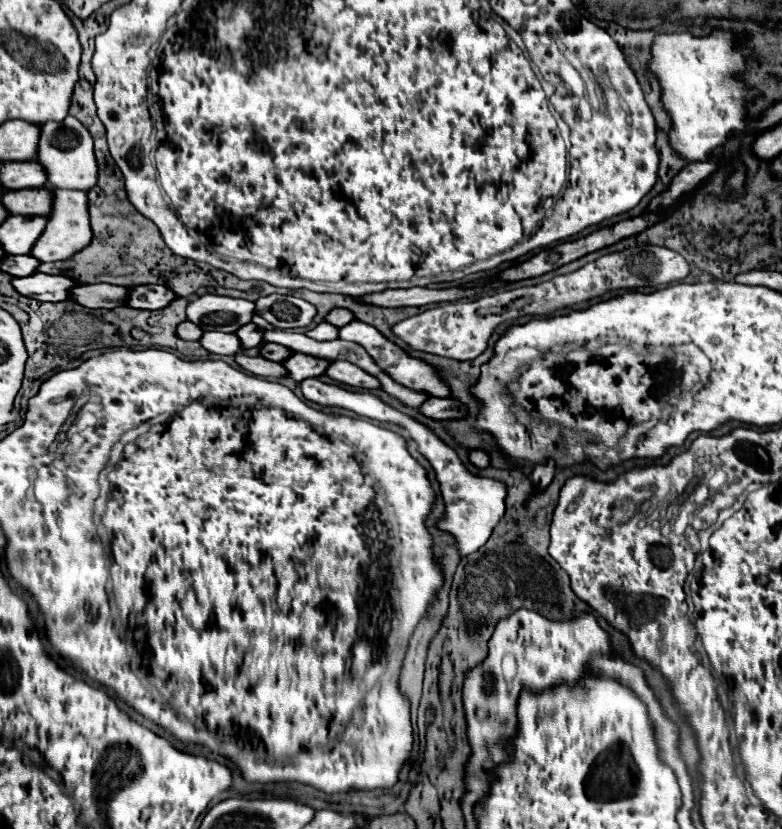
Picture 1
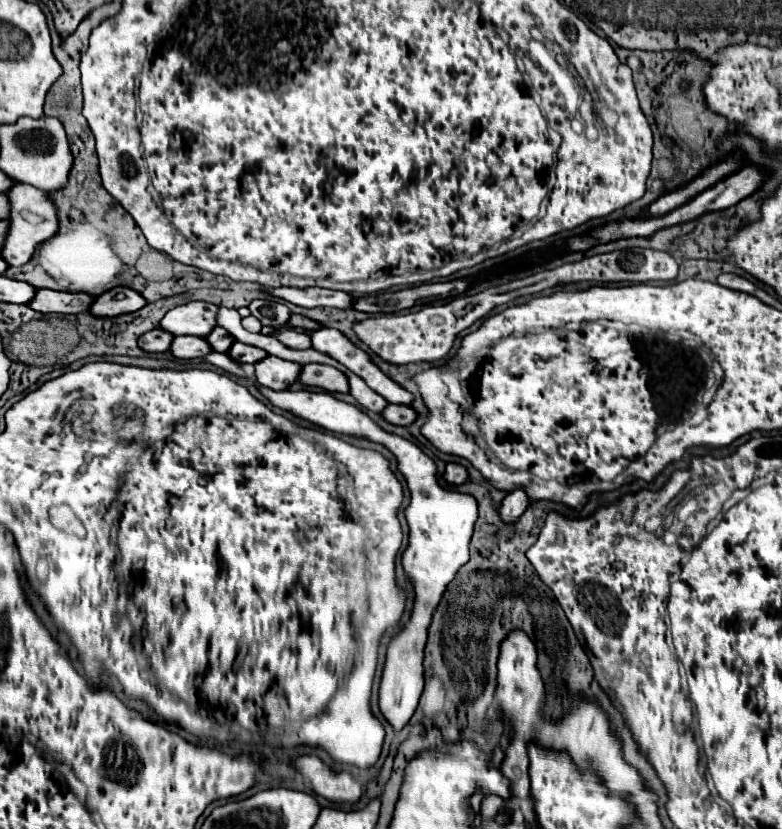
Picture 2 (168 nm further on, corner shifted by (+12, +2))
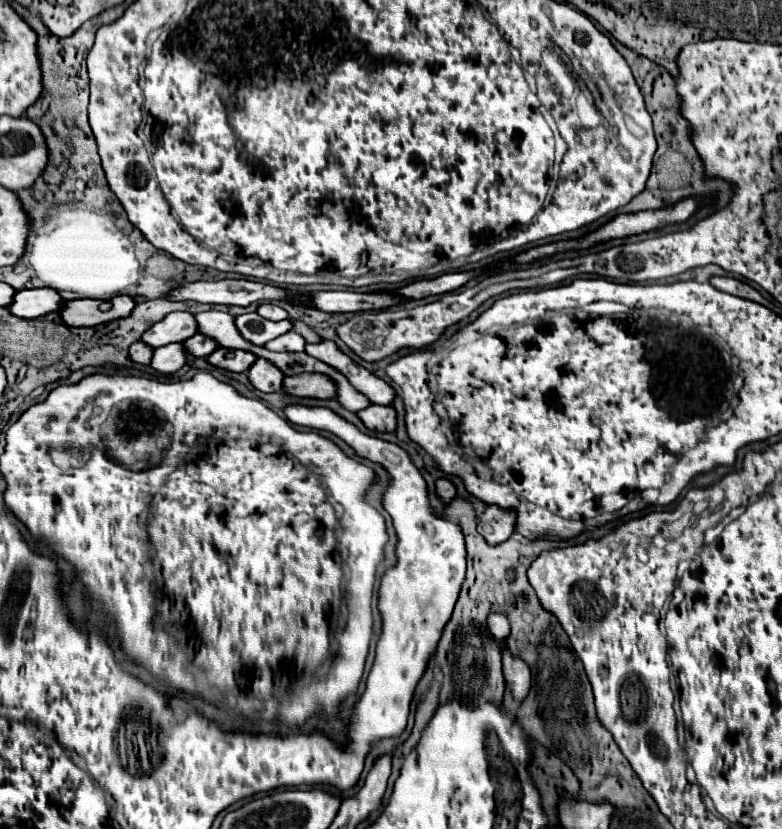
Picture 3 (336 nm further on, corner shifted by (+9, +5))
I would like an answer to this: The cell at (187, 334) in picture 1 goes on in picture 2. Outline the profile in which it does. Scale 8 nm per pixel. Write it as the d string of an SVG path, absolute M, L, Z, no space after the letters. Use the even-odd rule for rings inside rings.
M152 329L138 339L138 347L144 349L146 353L164 353L170 349L170 343L172 343L172 335L162 329Z

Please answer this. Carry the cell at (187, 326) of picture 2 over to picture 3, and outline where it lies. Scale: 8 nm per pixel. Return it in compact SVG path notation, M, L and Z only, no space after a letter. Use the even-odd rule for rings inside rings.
M171 312L163 320L155 322L145 334L143 342L151 344L153 348L165 346L169 342L185 342L199 330L199 324L191 312Z

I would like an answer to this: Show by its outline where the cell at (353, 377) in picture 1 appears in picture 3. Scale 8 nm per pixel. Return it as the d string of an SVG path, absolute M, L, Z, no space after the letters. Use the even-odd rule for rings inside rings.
M301 372L283 380L285 390L303 398L335 398L335 382L319 372Z

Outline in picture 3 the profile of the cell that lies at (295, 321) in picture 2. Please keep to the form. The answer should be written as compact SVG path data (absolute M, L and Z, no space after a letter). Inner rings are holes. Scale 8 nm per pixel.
M243 314L243 316L237 316L235 318L235 324L239 328L239 332L243 332L243 336L247 340L251 340L253 344L267 344L269 340L285 334L287 330L293 328L293 322L287 318L287 320L281 320L281 322L271 322L271 320L265 320L261 318L259 314Z

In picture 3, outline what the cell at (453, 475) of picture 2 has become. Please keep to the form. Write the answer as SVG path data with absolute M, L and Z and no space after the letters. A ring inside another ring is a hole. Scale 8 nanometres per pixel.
M439 478L437 480L437 494L445 500L445 502L449 502L453 496L455 496L455 484L449 480L449 478Z

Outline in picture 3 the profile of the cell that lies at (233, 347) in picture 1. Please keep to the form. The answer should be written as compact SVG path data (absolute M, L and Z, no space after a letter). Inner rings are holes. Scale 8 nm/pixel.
M175 342L175 344L167 344L163 348L155 348L151 366L157 372L173 374L173 372L177 372L187 362L187 358L189 358L189 354L187 354L183 342Z

